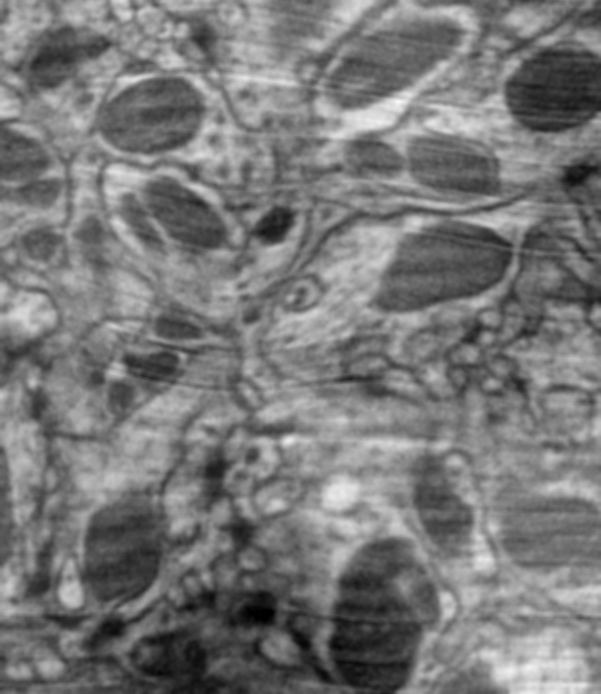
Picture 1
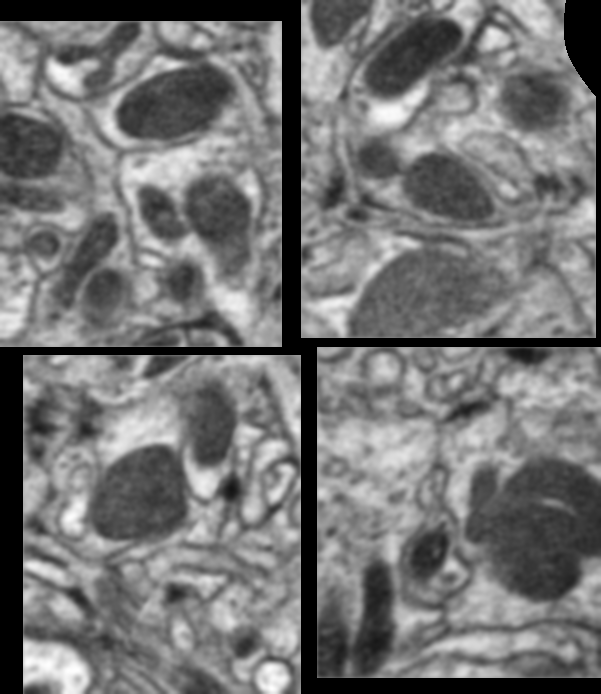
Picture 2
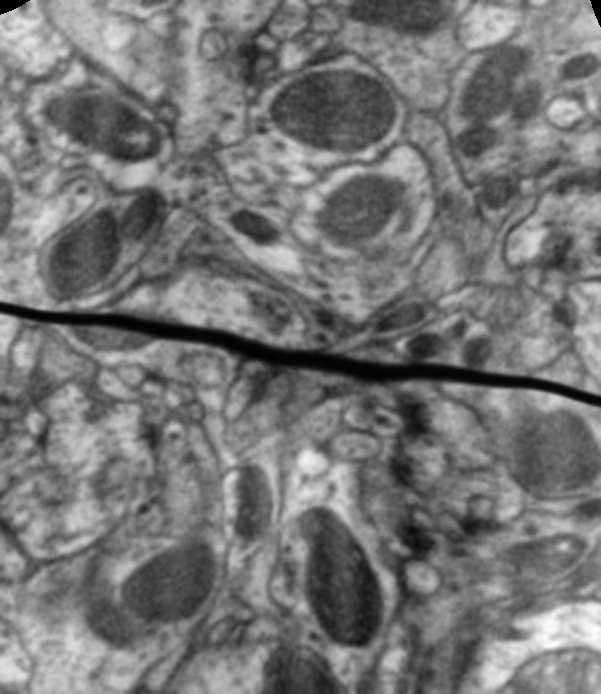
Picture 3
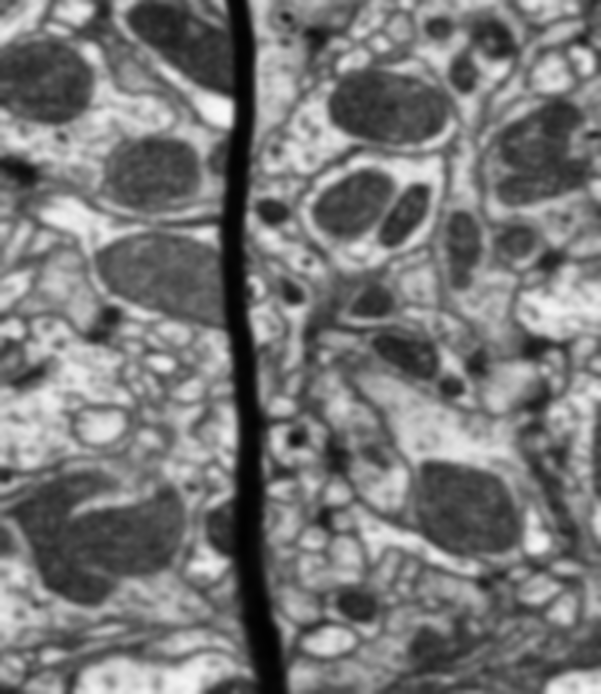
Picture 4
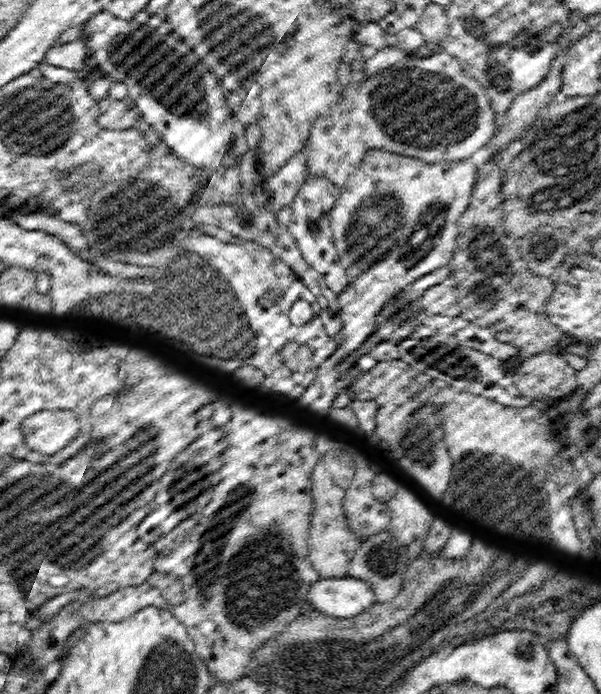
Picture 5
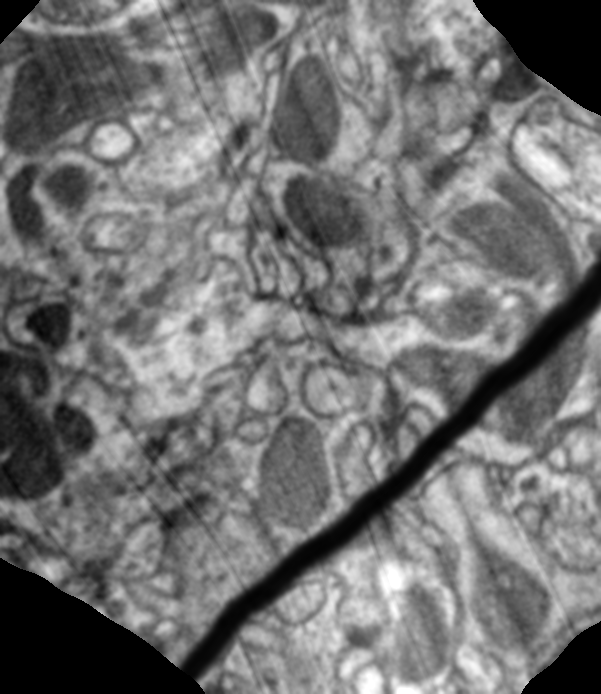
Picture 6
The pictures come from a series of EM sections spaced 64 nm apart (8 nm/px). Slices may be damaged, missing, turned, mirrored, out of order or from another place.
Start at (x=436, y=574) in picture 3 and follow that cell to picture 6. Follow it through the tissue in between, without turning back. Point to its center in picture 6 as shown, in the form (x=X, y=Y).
(x=112, y=139)

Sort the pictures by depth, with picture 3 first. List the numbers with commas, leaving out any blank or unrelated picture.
3, 1, 4, 5, 2, 6

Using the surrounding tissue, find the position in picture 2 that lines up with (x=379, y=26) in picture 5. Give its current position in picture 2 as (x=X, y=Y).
(x=227, y=27)

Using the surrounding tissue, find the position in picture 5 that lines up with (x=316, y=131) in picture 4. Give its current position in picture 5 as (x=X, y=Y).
(x=350, y=129)

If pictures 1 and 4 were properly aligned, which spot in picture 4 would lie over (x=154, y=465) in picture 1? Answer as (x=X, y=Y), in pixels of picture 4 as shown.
(x=413, y=443)

